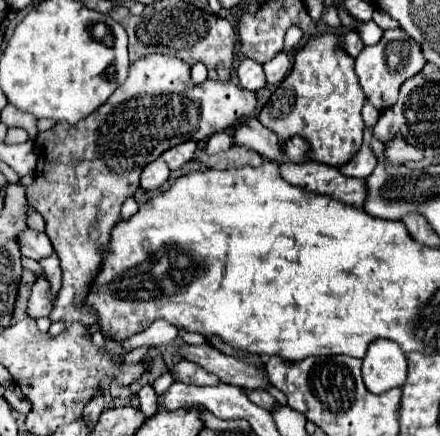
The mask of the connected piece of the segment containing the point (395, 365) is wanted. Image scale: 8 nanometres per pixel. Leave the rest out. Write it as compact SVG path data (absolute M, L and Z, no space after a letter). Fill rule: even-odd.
M378 339L368 347L362 365L364 385L370 393L386 393L394 387L402 387L408 377L406 355L398 349L398 343Z

